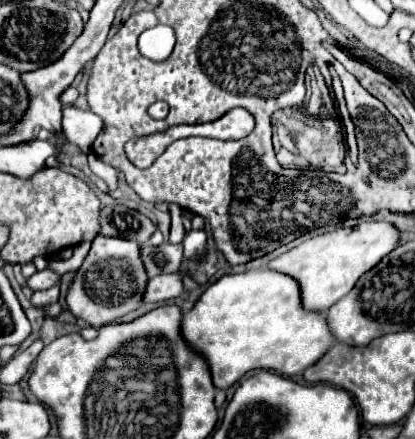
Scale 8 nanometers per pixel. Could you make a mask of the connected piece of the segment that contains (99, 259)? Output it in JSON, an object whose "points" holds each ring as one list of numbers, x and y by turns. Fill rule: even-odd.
{"points":[[95,236,91,250,77,270,77,276,67,294,67,306,75,318,89,322,93,328,101,328,141,304,147,286,145,266,139,258,139,244,123,238]]}

